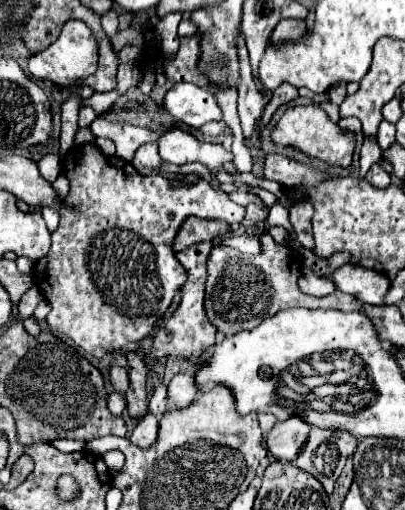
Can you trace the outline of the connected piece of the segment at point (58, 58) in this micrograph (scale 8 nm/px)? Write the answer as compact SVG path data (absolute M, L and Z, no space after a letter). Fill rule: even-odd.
M67 21L63 25L63 31L55 43L51 43L47 49L33 53L29 57L29 73L35 79L49 79L55 85L71 85L79 81L81 77L89 77L97 71L97 59L99 59L99 45L93 35L93 31L83 21Z

